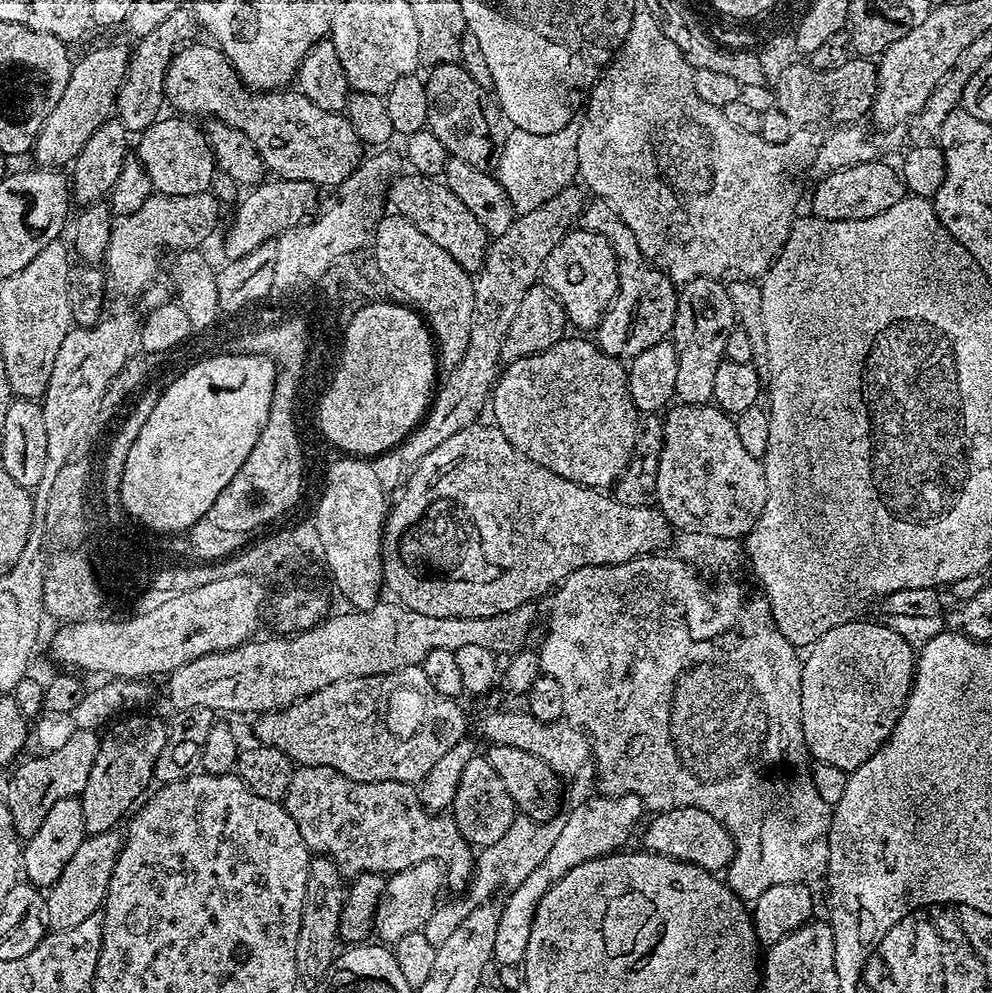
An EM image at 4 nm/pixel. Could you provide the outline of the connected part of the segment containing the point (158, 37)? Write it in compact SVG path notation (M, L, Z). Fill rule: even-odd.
M187 7L178 9L158 30L139 37L135 41L136 49L131 49L128 57L128 69L124 75L124 81L120 91L116 94L115 115L118 117L123 128L129 133L139 134L145 128L149 128L161 115L160 107L165 107L164 79L166 70L172 61L172 53L177 51L185 42L192 42L197 39L198 25L196 17L192 15Z

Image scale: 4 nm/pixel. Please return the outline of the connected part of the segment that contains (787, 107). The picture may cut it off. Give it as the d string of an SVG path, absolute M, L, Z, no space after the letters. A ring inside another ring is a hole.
M853 58L838 70L820 71L811 63L797 62L784 70L774 81L776 87L775 107L780 109L793 126L832 124L830 126L852 126L867 117L876 97L877 65L868 58Z

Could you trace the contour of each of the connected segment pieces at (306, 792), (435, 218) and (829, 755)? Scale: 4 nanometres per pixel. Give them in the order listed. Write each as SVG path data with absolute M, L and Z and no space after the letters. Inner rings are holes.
M300 766L295 769L292 781L286 794L282 799L284 809L290 814L290 818L294 818L294 826L298 826L298 834L302 834L302 838L306 842L306 846L313 853L328 857L334 861L340 868L340 871L349 877L358 876L361 872L378 872L381 874L391 874L393 872L401 872L418 862L426 860L434 860L439 862L444 870L446 884L449 889L460 888L467 889L468 881L472 878L474 871L474 848L468 843L468 839L458 830L455 820L448 814L433 814L425 808L420 800L419 791L411 784L403 784L402 782L394 782L387 780L386 782L354 782L350 778L346 778L346 774L342 774L333 768L326 766Z
M409 171L408 176L397 175L393 179L389 189L390 204L392 204L397 213L406 217L430 242L438 242L458 266L462 266L470 274L479 272L480 265L484 262L484 254L488 250L490 237L488 231L466 210L466 205L460 199L458 194L454 194L448 189L448 185L443 179L434 176L420 176L414 171Z
M857 618L842 626L834 626L834 630L826 630L826 634L822 634L822 638L818 638L818 642L811 645L810 651L807 653L809 656L805 655L802 660L802 734L808 747L808 755L813 761L838 766L846 773L862 766L862 762L871 758L888 741L906 706L908 696L912 693L912 678L916 675L917 653L914 651L913 641L905 636L903 631L897 630L895 627L893 627L894 629L887 628L884 624L875 624L872 620L864 619Z

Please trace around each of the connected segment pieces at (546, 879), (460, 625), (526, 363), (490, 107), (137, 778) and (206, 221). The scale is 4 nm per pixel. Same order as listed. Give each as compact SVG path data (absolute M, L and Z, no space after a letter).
M596 794L593 800L584 800L568 818L560 824L558 839L554 842L550 854L542 858L542 862L517 888L507 893L508 901L500 908L498 931L494 934L493 961L499 966L520 966L526 958L526 945L530 942L530 926L534 922L534 914L538 910L538 902L574 866L582 866L582 862L590 862L594 858L611 856L613 852L623 849L624 844L632 836L636 827L641 827L645 819L646 809L642 798L637 796L606 796Z
M381 602L367 610L347 610L348 612L340 612L337 616L329 615L305 632L276 634L273 640L253 638L225 652L202 654L167 673L168 700L173 704L171 707L176 710L211 708L216 714L275 712L289 704L295 704L311 692L330 686L330 682L338 682L351 676L390 674L406 666L423 665L426 654L433 650L450 650L456 653L462 646L482 646L497 654L515 654L525 647L524 639L536 620L535 607L532 604L523 604L506 614L486 618L434 618L430 614L418 614L418 610L410 610L405 604L391 603Z
M565 338L559 340L554 346L550 346L545 352L535 352L526 358L518 358L517 360L505 363L502 371L496 377L496 386L492 389L490 412L492 408L493 418L491 417L491 419L494 421L495 427L500 428L502 434L506 434L508 441L520 451L521 456L538 462L538 466L546 466L546 470L554 470L554 474L562 474L562 478L570 478L570 482L578 482L587 488L608 490L615 485L616 480L626 470L626 466L632 457L632 451L636 445L636 433L638 431L638 413L634 402L630 398L627 367L617 360L616 357L603 352L599 344L591 339L588 340Z
M459 62L437 64L429 72L424 80L430 102L427 128L446 146L449 157L462 158L462 162L470 162L470 166L483 172L495 169L510 131L500 105Z
M128 714L117 719L100 736L98 758L94 758L90 778L78 797L82 806L84 831L88 836L113 831L117 827L116 823L120 819L121 823L133 811L137 801L149 791L148 783L153 783L152 771L158 762L162 746L166 744L168 726L156 716L136 715L138 714Z
M211 191L202 194L190 194L189 196L152 194L134 213L119 217L112 225L106 257L106 272L111 283L113 280L114 283L120 284L120 288L124 292L140 292L152 280L152 259L159 252L164 252L167 248L176 248L175 250L199 249L200 243L215 230L216 219L220 216L220 204L212 195Z

